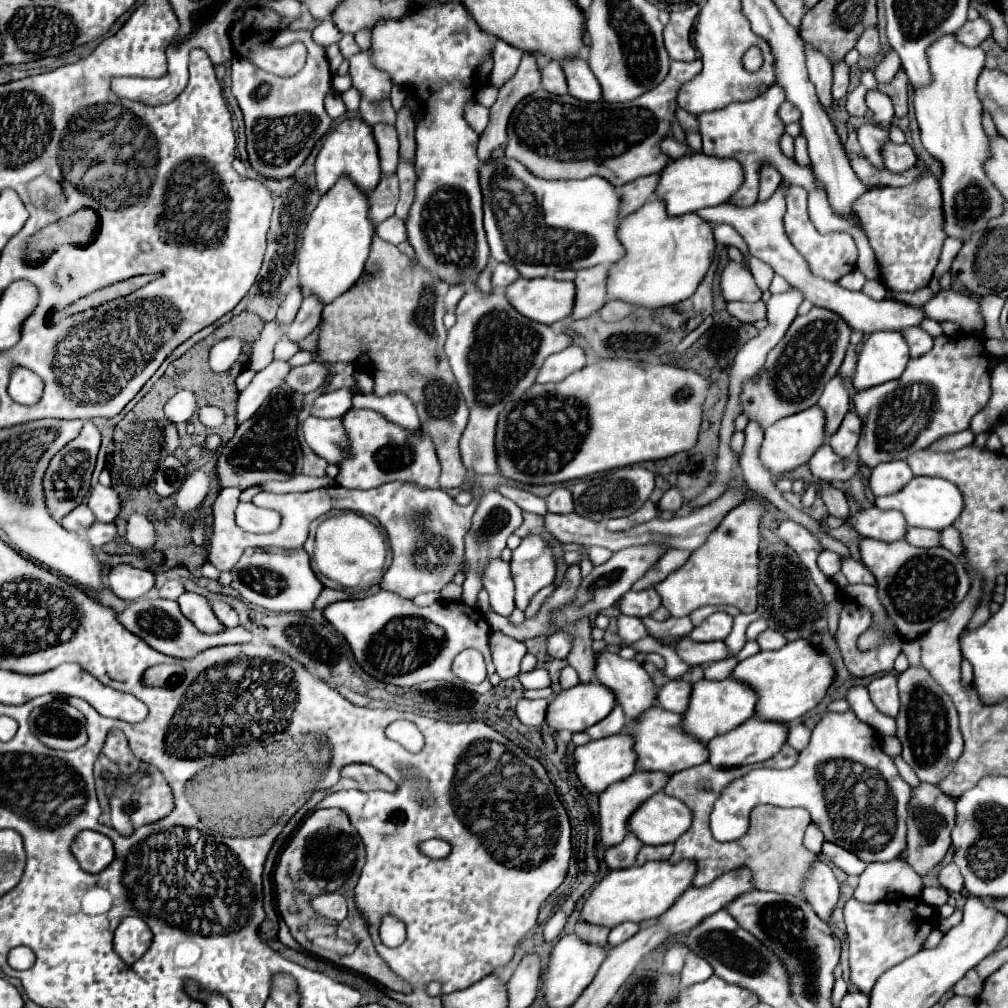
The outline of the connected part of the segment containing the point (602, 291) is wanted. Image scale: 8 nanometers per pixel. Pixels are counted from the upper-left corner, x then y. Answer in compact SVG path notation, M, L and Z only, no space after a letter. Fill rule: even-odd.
M597 265L591 269L581 269L577 273L575 285L577 285L577 299L575 309L571 313L573 319L589 317L603 307L607 301L607 271L611 265Z

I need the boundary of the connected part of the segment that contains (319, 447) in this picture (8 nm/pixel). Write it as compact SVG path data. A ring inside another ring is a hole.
M309 417L303 423L303 433L309 447L329 463L341 463L349 453L347 433L343 431L343 421Z

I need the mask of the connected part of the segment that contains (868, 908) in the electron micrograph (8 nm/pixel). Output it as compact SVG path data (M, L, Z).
M901 897L893 903L859 903L857 899L849 899L843 911L849 933L851 981L863 993L871 993L875 981L879 979L879 967L893 967L895 963L901 963L903 959L921 951L921 945L935 929L935 923L939 919L937 911L931 905L911 897Z

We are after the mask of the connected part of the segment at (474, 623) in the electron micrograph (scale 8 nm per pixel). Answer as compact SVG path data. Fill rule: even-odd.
M379 591L365 599L331 603L323 613L325 619L345 635L357 663L379 681L413 687L429 679L443 679L475 693L487 693L493 687L489 679L479 685L467 685L457 677L453 679L451 671L455 655L463 649L481 651L487 663L487 675L495 671L489 653L489 625L477 607L467 607L459 601L435 601L429 607L417 607L413 601L395 593Z

